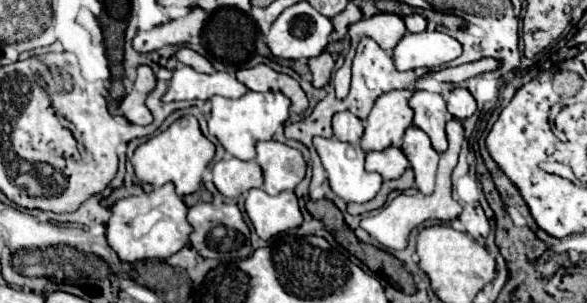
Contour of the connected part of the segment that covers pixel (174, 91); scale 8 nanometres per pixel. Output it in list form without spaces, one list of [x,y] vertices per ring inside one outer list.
[[[180,66],[172,72],[168,82],[168,90],[162,96],[164,102],[172,100],[208,100],[216,94],[224,98],[240,98],[248,92],[244,84],[240,84],[228,72],[200,74],[188,66]]]

